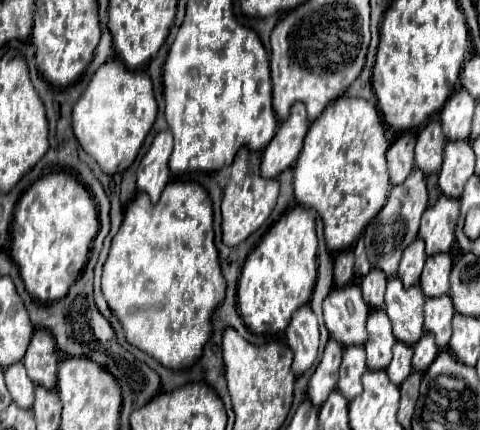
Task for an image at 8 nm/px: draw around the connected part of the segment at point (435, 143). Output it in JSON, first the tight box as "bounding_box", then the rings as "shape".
{"bounding_box":[414,120,446,172],"shape":[[[430,120],[418,134],[418,142],[414,148],[414,160],[416,166],[424,172],[438,172],[442,166],[442,152],[444,152],[444,144],[446,144],[446,136],[442,134],[440,122],[438,120]]]}

